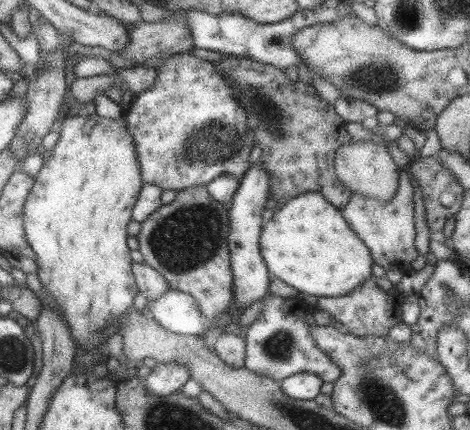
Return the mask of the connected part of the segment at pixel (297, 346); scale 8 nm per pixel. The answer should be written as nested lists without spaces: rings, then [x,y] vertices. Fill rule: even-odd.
[[[271,293],[261,299],[259,315],[247,326],[243,367],[257,375],[280,382],[297,373],[312,373],[325,383],[334,382],[340,369],[316,345],[311,326],[305,321],[307,307],[295,297],[283,298]]]

